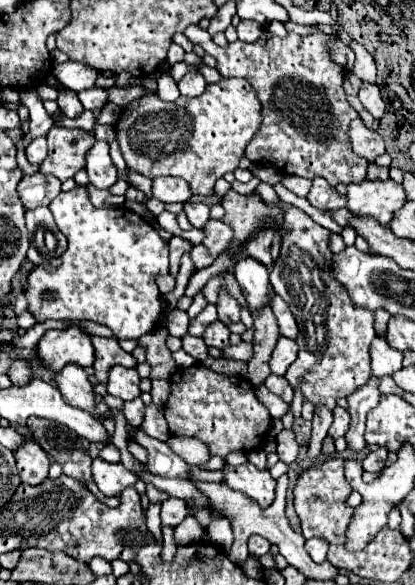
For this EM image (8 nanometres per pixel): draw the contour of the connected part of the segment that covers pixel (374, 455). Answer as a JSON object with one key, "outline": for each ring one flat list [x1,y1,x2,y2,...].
{"outline":[[379,447,379,449,371,451,371,453,363,459,361,467,363,467,363,471,371,471,371,473,381,471,381,469,385,467,385,459,387,459,387,449,385,449,385,447]]}

